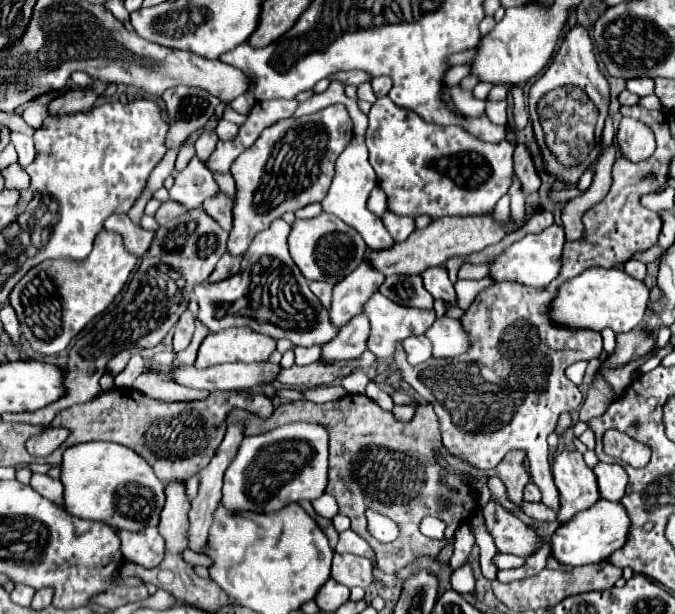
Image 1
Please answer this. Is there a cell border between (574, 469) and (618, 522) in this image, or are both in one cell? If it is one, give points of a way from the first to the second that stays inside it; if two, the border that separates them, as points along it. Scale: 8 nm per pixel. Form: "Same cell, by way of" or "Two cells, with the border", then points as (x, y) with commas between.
Two cells, with the border (560, 524), (565, 524), (578, 512), (592, 508), (600, 499)

